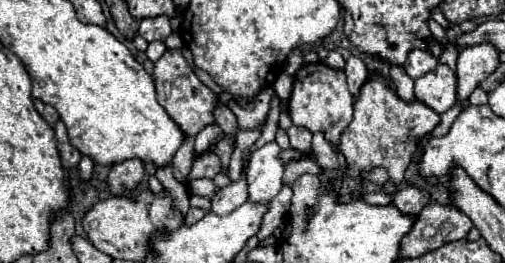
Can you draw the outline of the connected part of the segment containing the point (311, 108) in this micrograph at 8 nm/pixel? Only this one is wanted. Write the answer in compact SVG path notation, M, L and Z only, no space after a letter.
M310 63L310 65L304 65L294 75L294 89L290 95L288 111L294 125L306 127L312 133L324 131L326 139L332 145L338 145L342 131L352 121L352 103L354 103L354 97L348 91L344 71L330 69L326 63Z

